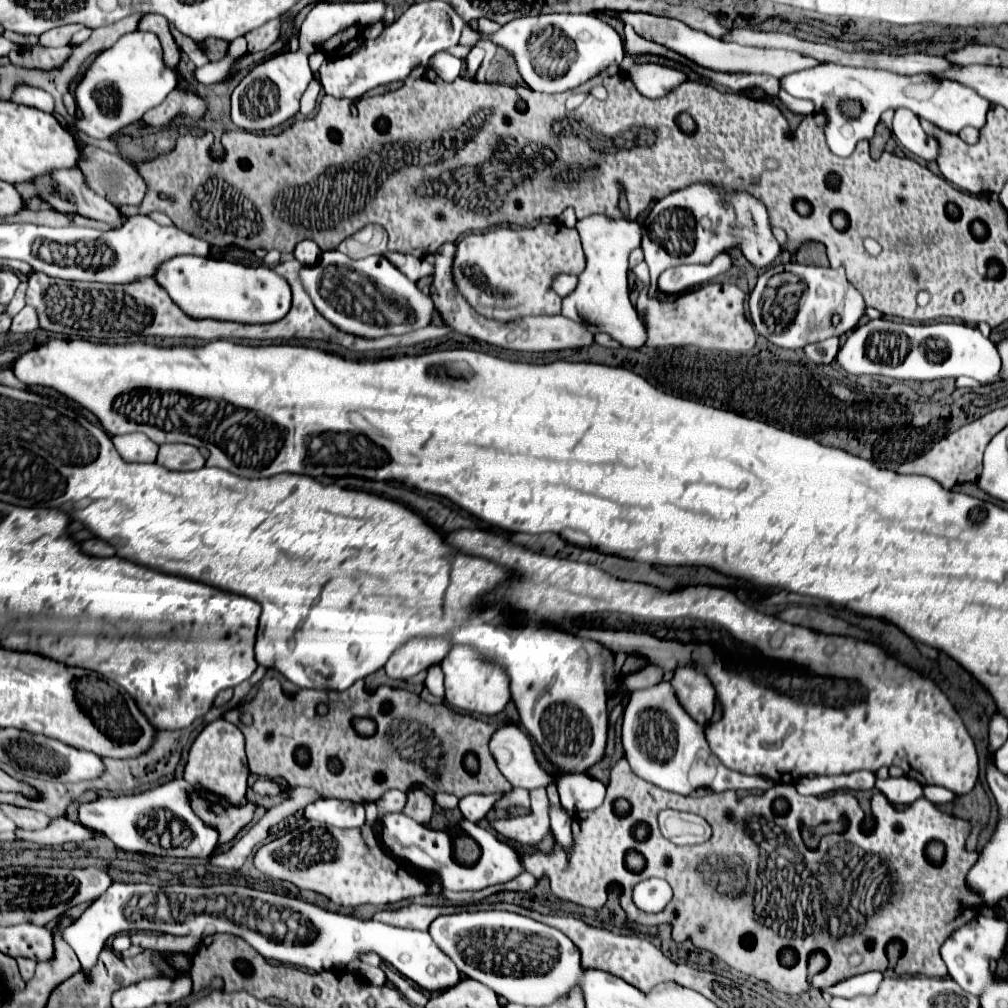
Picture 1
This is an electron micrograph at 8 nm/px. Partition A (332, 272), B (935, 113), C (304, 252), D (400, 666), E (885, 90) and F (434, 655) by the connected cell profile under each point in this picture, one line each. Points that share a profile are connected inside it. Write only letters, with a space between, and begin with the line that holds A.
A
B E
C
D F

